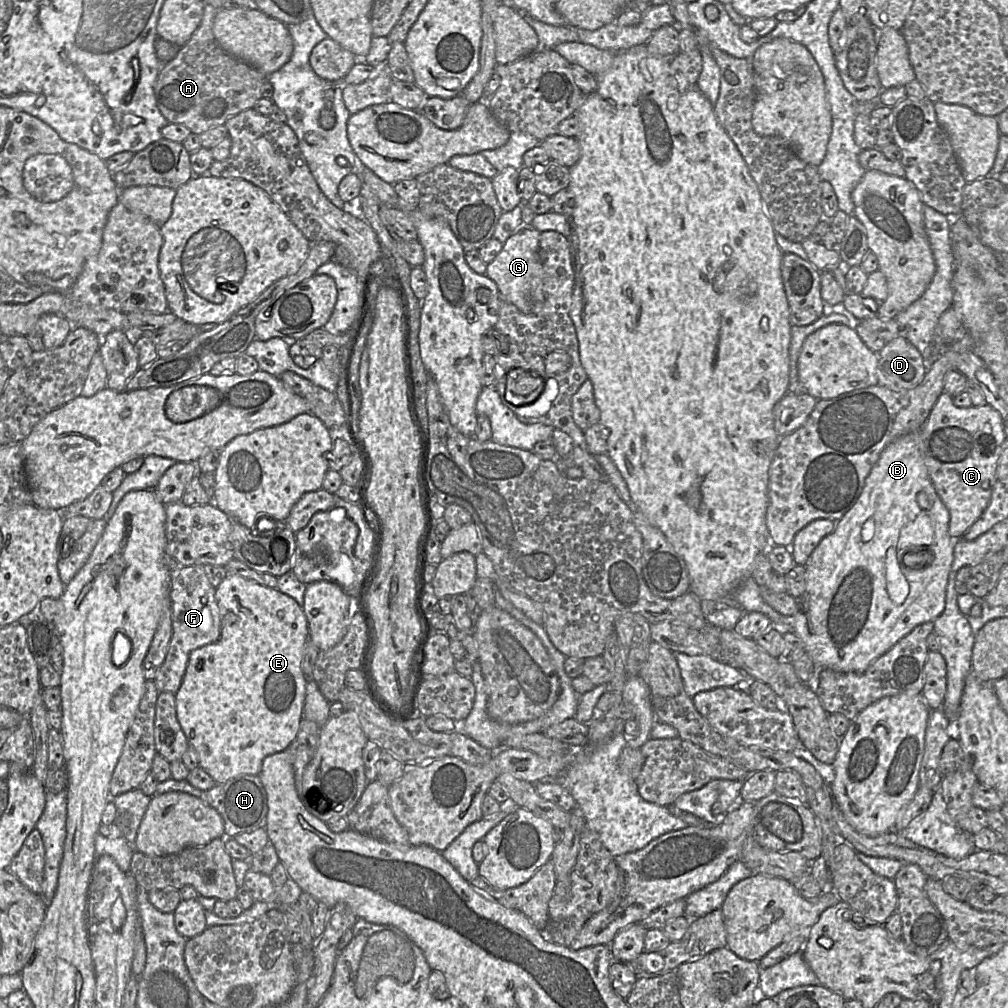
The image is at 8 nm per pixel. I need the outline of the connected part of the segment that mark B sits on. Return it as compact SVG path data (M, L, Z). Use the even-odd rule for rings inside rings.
M915 431L903 435L889 445L887 445L881 452L879 459L872 467L869 475L867 476L863 489L856 500L855 504L836 522L833 531L825 536L818 546L813 550L809 556L807 562L804 565L805 568L805 581L806 587L803 594L797 599L798 600L798 610L794 616L791 618L792 625L794 627L795 634L800 637L804 644L806 653L809 654L814 664L818 669L828 668L839 672L864 672L878 657L887 652L892 648L900 639L909 634L916 626L926 623L933 622L938 616L941 615L945 608L946 604L946 588L948 583L949 573L951 571L951 566L954 558L954 544L955 539L949 535L950 514L946 506L943 504L939 495L937 494L931 479L928 474L928 470L924 464L921 452L920 452L920 431ZM920 493L926 493L929 502L930 508L922 510L918 503L917 497ZM921 512L926 512L934 527L934 538L933 543L930 546L921 546L921 547L907 547L905 549L896 549L900 530L907 525L909 522L912 522L918 514ZM867 520L873 520L874 522L874 534L873 537L864 542L861 539L861 529L864 523ZM929 549L932 554L932 561L930 564L920 568L908 568L903 562L902 558L905 553L911 550L926 550Z

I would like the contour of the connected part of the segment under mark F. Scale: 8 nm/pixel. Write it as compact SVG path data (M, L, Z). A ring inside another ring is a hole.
M179 566L171 572L172 637L166 658L153 680L159 692L175 694L182 683L190 653L219 639L221 615L215 592L203 566Z

